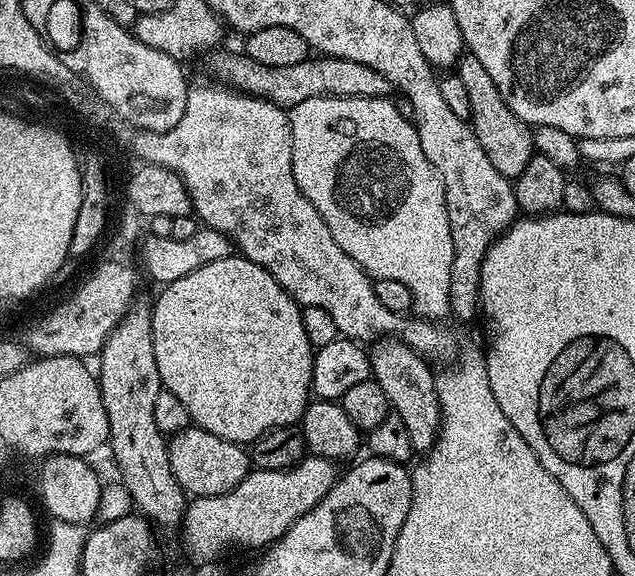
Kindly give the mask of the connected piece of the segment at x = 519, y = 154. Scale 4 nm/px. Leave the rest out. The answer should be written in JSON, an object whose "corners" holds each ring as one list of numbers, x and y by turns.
{"corners":[[466,54,456,65,456,75,464,82,468,89,468,100,470,102,469,123,474,129,480,146,484,146,484,154,492,161,492,166,500,170,500,174,517,178,528,166,528,162,536,153,534,149,531,125,525,124,504,102,500,90,496,90,496,82,492,82,492,74,484,70,480,58]]}

